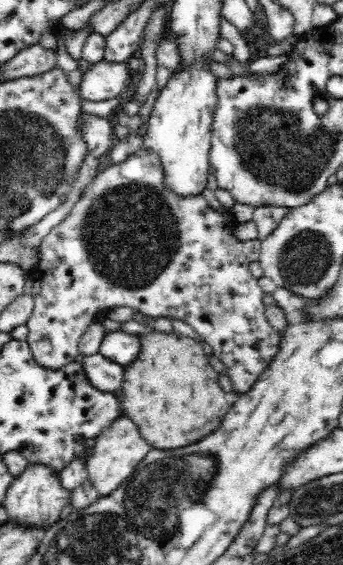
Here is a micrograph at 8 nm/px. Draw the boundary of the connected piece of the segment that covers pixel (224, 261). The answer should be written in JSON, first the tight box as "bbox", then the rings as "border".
{"bbox":[25,150,281,400],"border":[[[140,150],[136,155],[132,155],[132,157],[128,157],[126,161],[120,164],[112,164],[108,165],[108,167],[104,167],[98,175],[96,175],[96,178],[90,185],[86,187],[86,190],[82,195],[79,197],[79,200],[77,203],[72,207],[72,210],[70,211],[70,214],[64,221],[62,221],[61,225],[58,225],[57,227],[54,227],[52,231],[44,237],[42,240],[42,243],[40,244],[40,251],[39,251],[39,256],[40,261],[38,261],[37,269],[41,270],[41,289],[40,292],[34,296],[34,311],[32,312],[32,315],[30,316],[30,319],[25,323],[28,326],[29,329],[29,334],[27,337],[27,341],[29,342],[29,346],[31,349],[31,352],[33,353],[34,359],[38,362],[38,365],[41,365],[42,367],[51,369],[51,370],[57,370],[60,369],[61,367],[64,367],[65,365],[68,365],[69,363],[72,363],[76,361],[76,357],[78,357],[79,354],[79,341],[80,338],[82,337],[82,334],[90,325],[92,325],[94,321],[94,315],[101,311],[102,309],[109,309],[112,310],[113,308],[116,307],[131,307],[133,310],[137,310],[138,312],[143,313],[144,315],[151,316],[152,318],[156,318],[157,316],[164,316],[172,319],[180,319],[180,320],[185,320],[188,325],[191,325],[193,329],[200,335],[200,337],[204,337],[204,341],[206,343],[209,343],[209,345],[212,346],[213,353],[215,354],[216,357],[220,358],[220,361],[224,363],[224,367],[226,369],[226,373],[228,374],[228,377],[230,381],[232,382],[232,385],[234,387],[234,391],[231,395],[230,398],[231,400],[235,400],[234,397],[238,397],[240,395],[245,395],[246,392],[249,392],[252,388],[253,385],[257,383],[257,381],[260,379],[262,373],[265,372],[265,369],[269,367],[270,363],[273,361],[273,357],[277,355],[278,350],[281,347],[281,335],[278,330],[274,330],[274,327],[268,323],[268,319],[266,318],[266,306],[264,306],[264,303],[262,302],[262,299],[264,299],[264,291],[260,288],[260,285],[258,285],[258,280],[259,279],[254,279],[252,275],[250,274],[250,270],[248,270],[248,265],[250,265],[250,261],[246,258],[246,255],[244,252],[242,252],[242,249],[244,249],[243,242],[240,240],[236,239],[234,237],[234,234],[232,233],[232,225],[235,223],[233,220],[232,213],[229,212],[229,210],[226,210],[223,214],[217,212],[216,210],[213,210],[210,206],[209,203],[206,201],[204,196],[194,196],[190,197],[190,199],[178,199],[178,196],[174,195],[174,193],[171,193],[171,190],[167,188],[166,185],[164,185],[163,182],[163,170],[162,164],[159,163],[159,159],[155,156],[154,153],[152,153],[150,150]]]}

